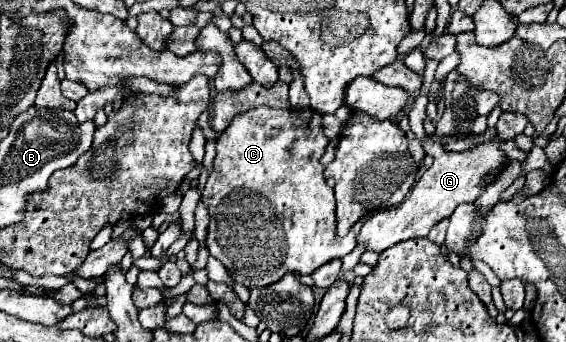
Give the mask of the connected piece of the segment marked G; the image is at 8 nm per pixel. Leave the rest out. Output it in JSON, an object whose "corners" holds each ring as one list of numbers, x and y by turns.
{"corners":[[433,59,425,60,425,70,423,74,423,85,419,97,414,102,414,108,409,112,410,129,419,138,419,142,423,146,423,150,427,155,434,158,433,166,429,170,425,170,421,174,421,178,415,182,415,186,409,190,409,196,387,210,379,210,373,212,365,218,361,232,357,236,359,244,367,244,367,250,373,252,383,252,393,244,399,244,403,240,409,238,419,238,419,236,427,236,429,230,443,218,449,218,453,214,453,210,463,204,463,202,475,202,491,184,487,180,487,176,495,178,501,174,505,162,509,160,507,154,501,150,501,146,505,144,499,136,495,136,489,142,479,144,477,148,469,150,469,152,446,152,441,144,437,144,426,137,423,121,426,117,426,106,429,102,428,92,434,80,434,75,439,62]]}

